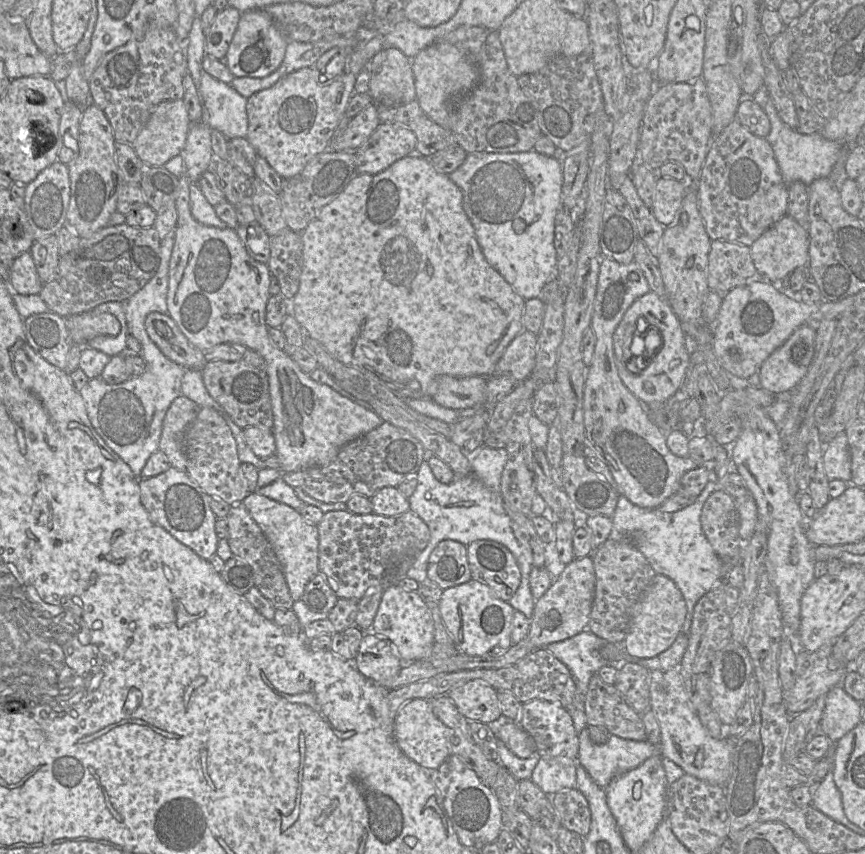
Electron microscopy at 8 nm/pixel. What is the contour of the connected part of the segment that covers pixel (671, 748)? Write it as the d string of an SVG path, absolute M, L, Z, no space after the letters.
M678 668L653 670L650 676L650 709L660 725L660 755L672 760L686 774L724 786L732 773L735 739L715 739L708 733L690 701Z

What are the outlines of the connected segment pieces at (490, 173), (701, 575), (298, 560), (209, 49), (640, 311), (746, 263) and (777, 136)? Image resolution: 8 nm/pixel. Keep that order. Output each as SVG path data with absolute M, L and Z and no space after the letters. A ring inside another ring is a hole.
M535 150L517 153L473 152L449 178L459 187L463 209L475 232L486 261L498 271L524 300L537 298L551 278L556 277L554 219L562 206L562 159L549 157Z
M715 473L703 491L687 507L670 513L657 509L639 507L625 496L620 496L612 515L614 534L622 536L620 541L638 548L646 557L656 574L662 574L677 585L687 605L687 614L682 633L690 635L694 608L697 602L722 579L722 561L707 540L700 522L701 512L708 497L721 489Z
M250 492L242 501L270 543L285 576L293 601L303 595L307 583L320 572L318 566L319 533L317 525L307 522L291 506Z
M227 6L216 13L208 33L205 34L205 53L218 60L224 60L241 13Z
M651 290L635 300L624 314L613 335L613 350L620 379L646 408L662 406L673 396L679 389L689 365L689 342L681 327L681 321L667 300ZM642 329L657 330L662 338L662 346L651 357L647 367L639 374L634 374L627 369L627 362L640 358L632 354L630 347L633 336L637 331L642 332Z
M712 240L708 254L707 283L710 290L725 294L758 277L749 246Z
M764 86L753 95L753 100L763 108L769 118L771 129L766 139L772 147L784 182L789 185L792 182L801 181L808 187L814 180L828 177L841 157L841 145L824 138L820 133L805 135L790 128L780 119L768 90Z

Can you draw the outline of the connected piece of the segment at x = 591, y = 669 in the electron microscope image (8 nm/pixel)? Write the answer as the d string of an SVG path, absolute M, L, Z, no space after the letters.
M586 629L569 639L541 648L564 663L573 675L576 692L572 705L565 709L570 714L578 735L587 727L584 701L589 681L600 668L609 664L600 654L605 642L607 641Z

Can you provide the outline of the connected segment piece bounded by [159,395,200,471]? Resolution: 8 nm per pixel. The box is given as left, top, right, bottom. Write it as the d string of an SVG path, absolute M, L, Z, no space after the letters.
M180 395L170 405L164 417L159 451L163 452L172 467L186 470L186 457L183 451L183 437L196 418L200 406Z

